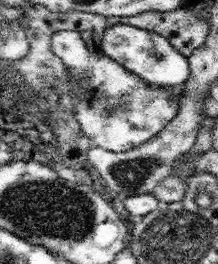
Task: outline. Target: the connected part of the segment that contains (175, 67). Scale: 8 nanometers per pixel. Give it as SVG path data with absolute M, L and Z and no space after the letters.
M115 24L107 27L103 33L102 52L115 63L133 72L145 83L157 87L175 88L177 91L186 82L190 72L189 59L183 56L165 37L155 31Z

